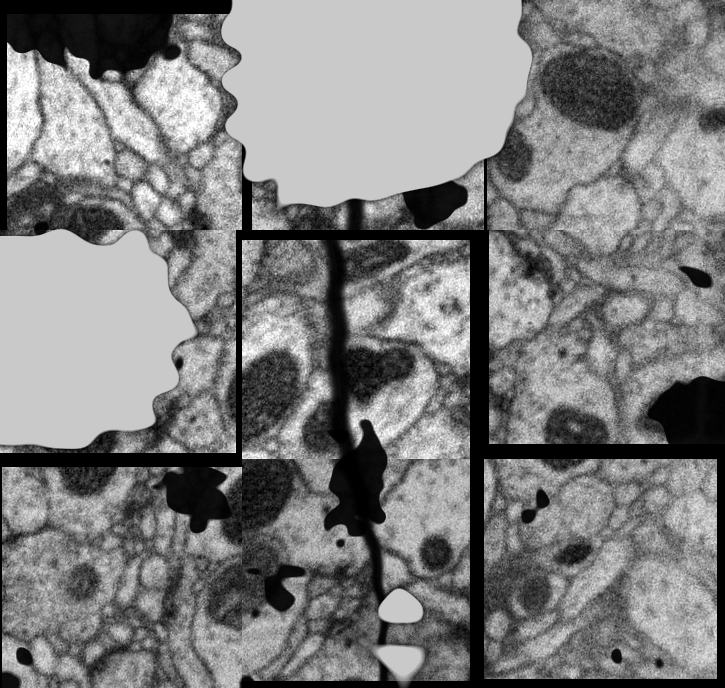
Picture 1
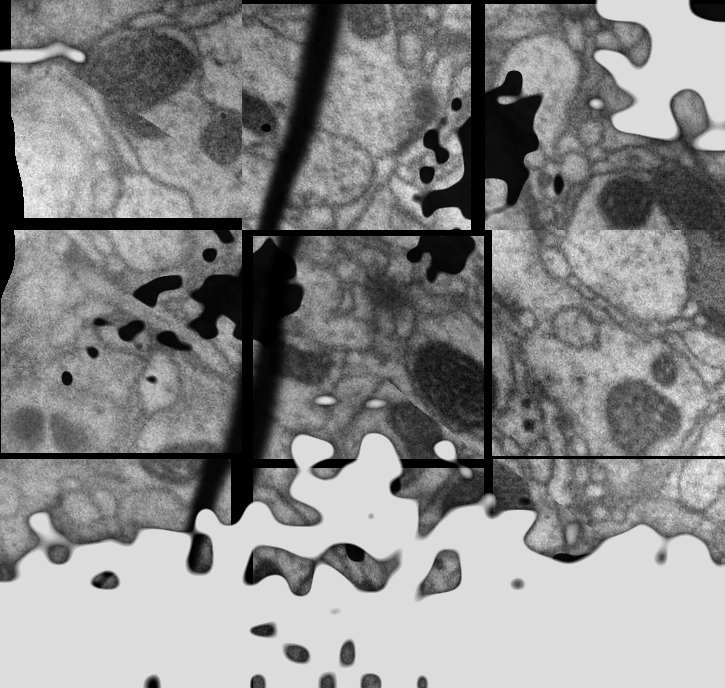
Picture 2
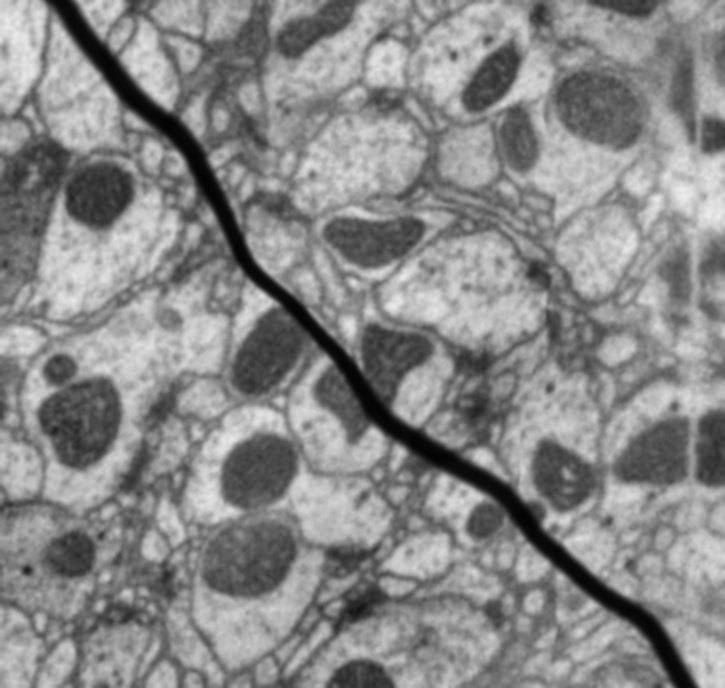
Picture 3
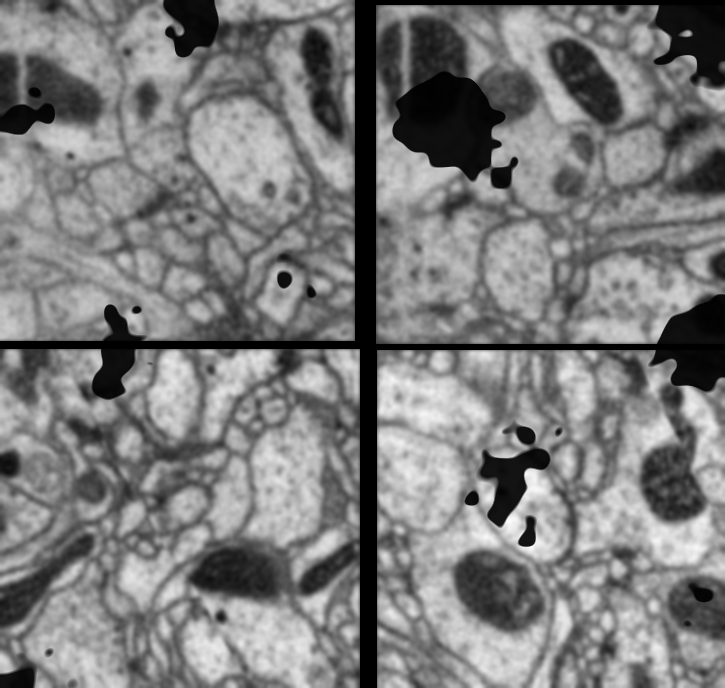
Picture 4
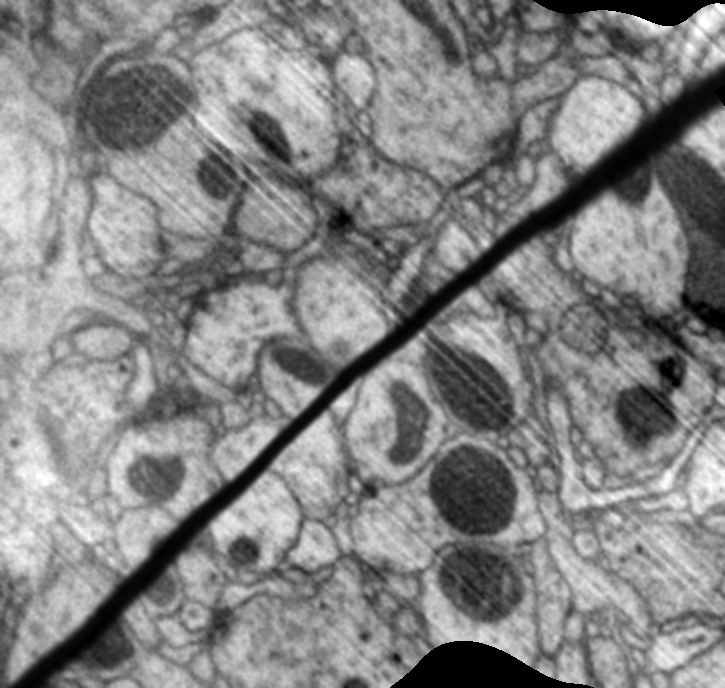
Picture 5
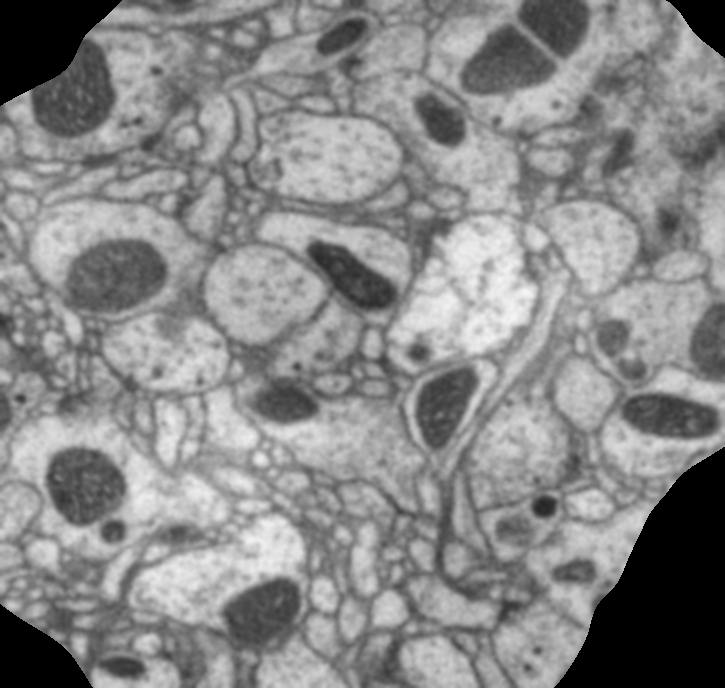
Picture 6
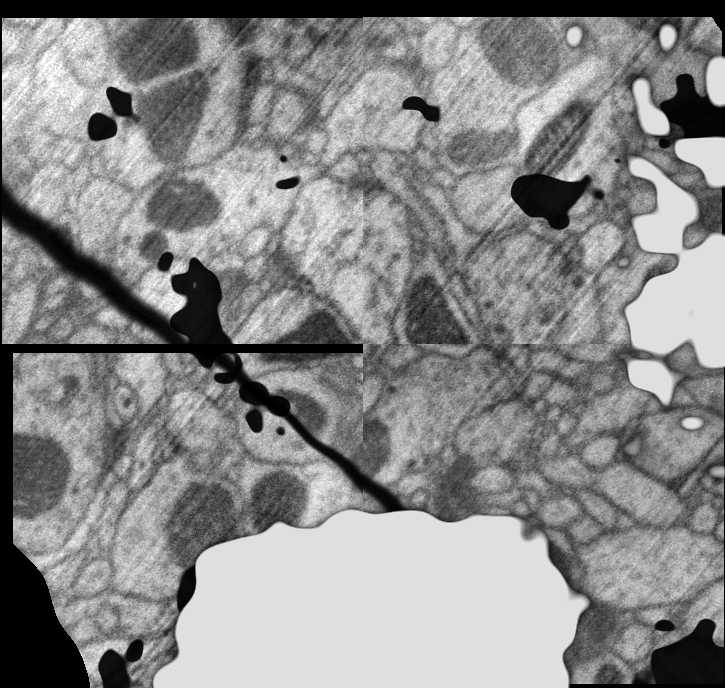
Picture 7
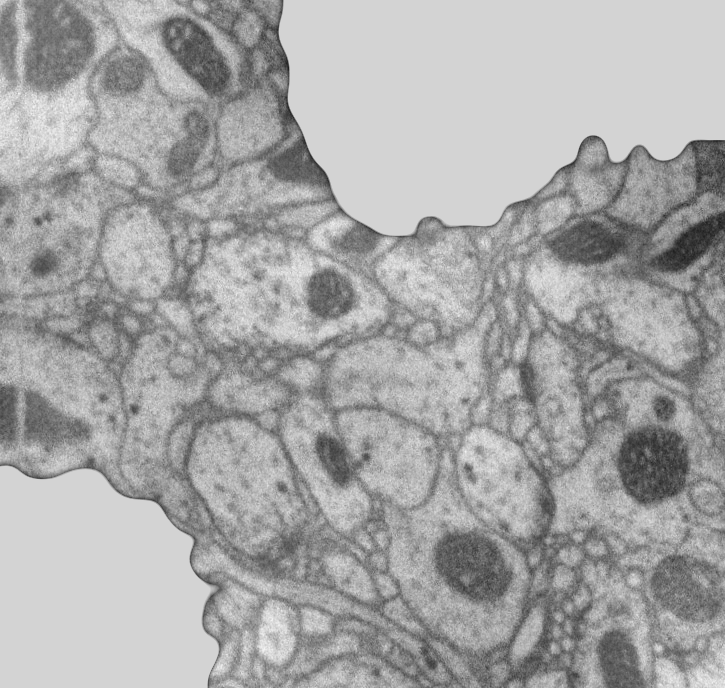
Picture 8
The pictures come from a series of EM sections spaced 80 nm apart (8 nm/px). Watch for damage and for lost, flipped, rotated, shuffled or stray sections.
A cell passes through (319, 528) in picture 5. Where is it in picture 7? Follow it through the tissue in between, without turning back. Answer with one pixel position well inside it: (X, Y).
(139, 364)

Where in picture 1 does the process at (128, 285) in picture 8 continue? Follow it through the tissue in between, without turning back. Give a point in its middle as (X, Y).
(595, 225)

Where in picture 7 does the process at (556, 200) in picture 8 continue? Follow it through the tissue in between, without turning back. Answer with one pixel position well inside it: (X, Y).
(562, 513)

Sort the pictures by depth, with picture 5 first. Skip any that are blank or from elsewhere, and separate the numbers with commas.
5, 2, 1, 3, 7, 6, 4, 8

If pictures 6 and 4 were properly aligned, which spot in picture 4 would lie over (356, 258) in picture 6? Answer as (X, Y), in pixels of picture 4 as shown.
(304, 77)

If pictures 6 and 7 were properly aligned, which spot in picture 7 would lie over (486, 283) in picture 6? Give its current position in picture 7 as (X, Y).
(357, 236)

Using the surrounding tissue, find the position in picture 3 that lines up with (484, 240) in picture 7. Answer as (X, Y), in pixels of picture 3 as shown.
(432, 165)

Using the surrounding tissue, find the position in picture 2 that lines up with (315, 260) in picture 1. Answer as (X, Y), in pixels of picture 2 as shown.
(398, 241)

